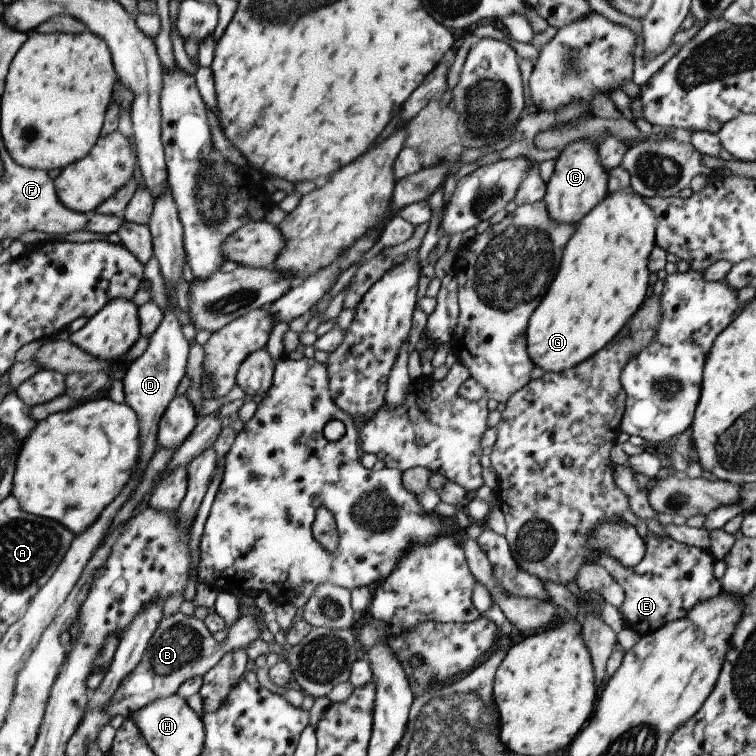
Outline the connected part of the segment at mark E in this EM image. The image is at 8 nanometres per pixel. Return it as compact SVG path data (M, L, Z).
M650 532L644 539L644 556L636 566L623 568L621 564L602 552L595 553L594 560L607 570L607 573L617 584L620 584L624 592L625 600L619 607L620 619L625 620L626 627L641 634L654 632L661 628L663 624L669 624L673 620L683 618L695 604L699 604L701 600L709 600L709 598L713 598L721 592L719 579L715 579L712 572L715 559L708 552L703 552L695 546L677 543L668 537L657 538L655 534Z

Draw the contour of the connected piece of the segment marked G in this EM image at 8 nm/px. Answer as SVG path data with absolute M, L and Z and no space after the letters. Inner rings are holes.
M629 188L626 190L619 190L619 192L613 192L613 194L607 193L606 196L597 202L589 212L581 218L575 226L575 230L573 230L573 236L569 238L569 242L565 244L565 248L563 248L563 256L561 256L561 264L559 264L559 272L557 272L557 276L553 278L553 282L551 282L551 286L547 288L547 292L545 292L545 296L541 298L541 302L535 310L533 310L533 314L531 314L529 318L529 322L527 322L527 328L525 328L525 340L527 340L527 356L529 356L529 360L533 360L533 364L535 366L541 368L543 372L563 372L567 368L571 368L571 366L576 366L583 362L583 360L587 360L598 352L601 348L604 348L611 339L623 328L625 322L628 322L633 314L640 308L642 304L645 293L648 287L648 272L647 272L647 260L649 258L649 254L651 250L653 250L653 246L655 245L655 226L656 226L656 217L653 215L653 210L647 206L647 200L644 197L638 196L634 194Z

